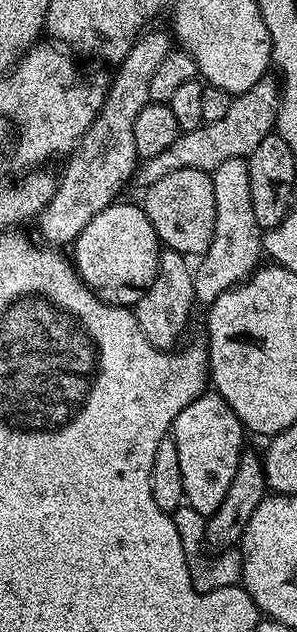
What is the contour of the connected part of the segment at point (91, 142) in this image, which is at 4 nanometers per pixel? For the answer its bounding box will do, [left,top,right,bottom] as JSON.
[36,30,172,244]

